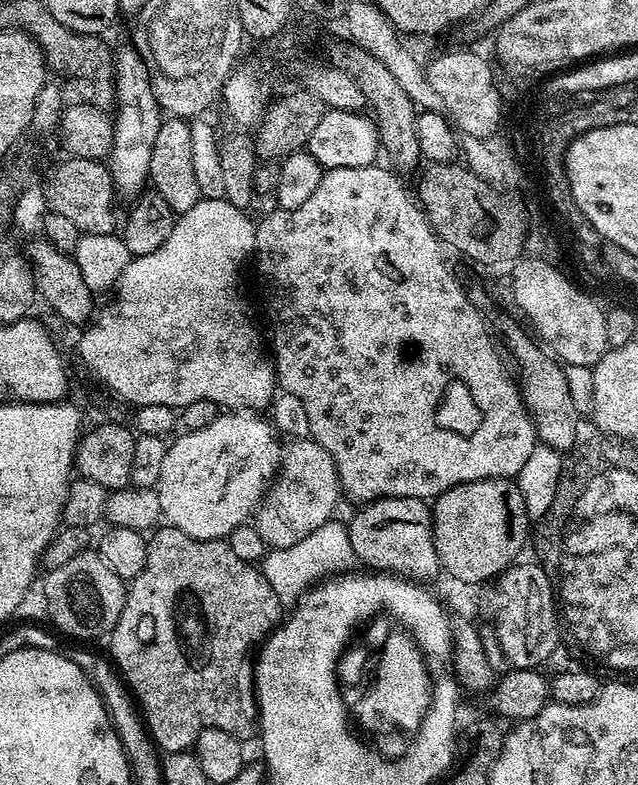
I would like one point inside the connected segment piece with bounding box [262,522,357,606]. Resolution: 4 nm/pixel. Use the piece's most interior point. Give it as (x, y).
(292, 571)

